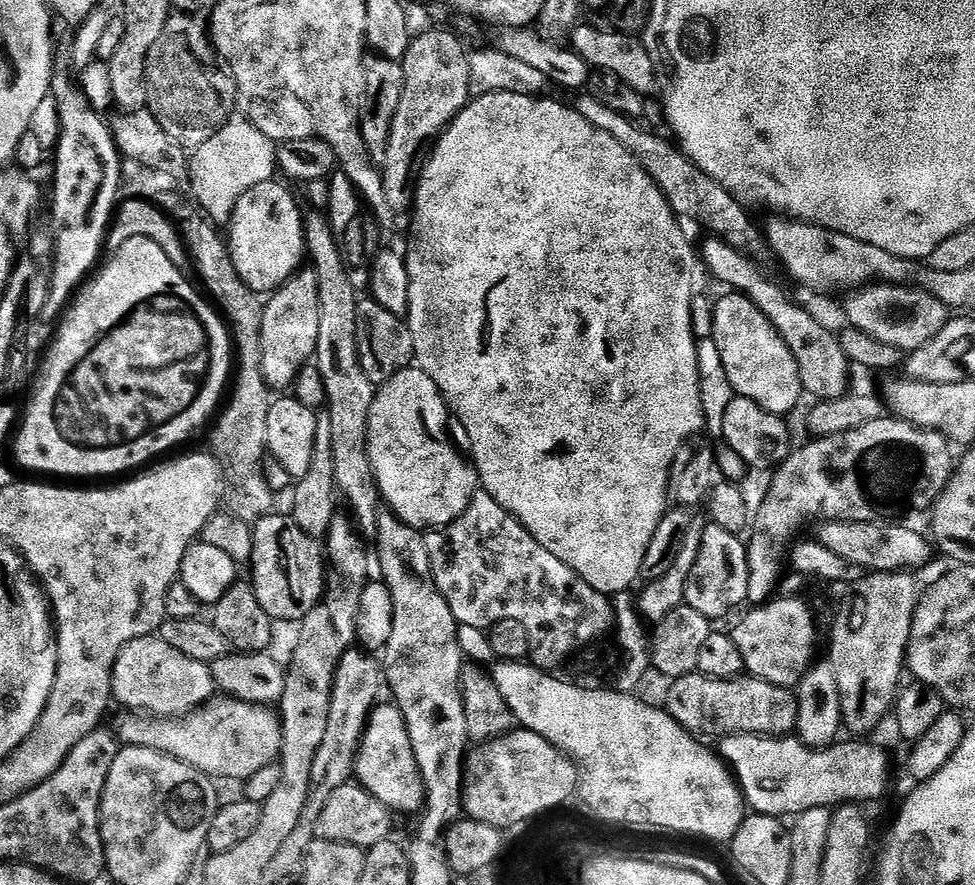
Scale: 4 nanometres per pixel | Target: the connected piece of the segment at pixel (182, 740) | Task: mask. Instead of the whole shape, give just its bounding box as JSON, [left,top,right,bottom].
[119,698,284,782]

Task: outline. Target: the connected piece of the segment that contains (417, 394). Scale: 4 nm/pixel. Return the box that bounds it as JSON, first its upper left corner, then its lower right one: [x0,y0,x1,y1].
[368,366,478,530]

